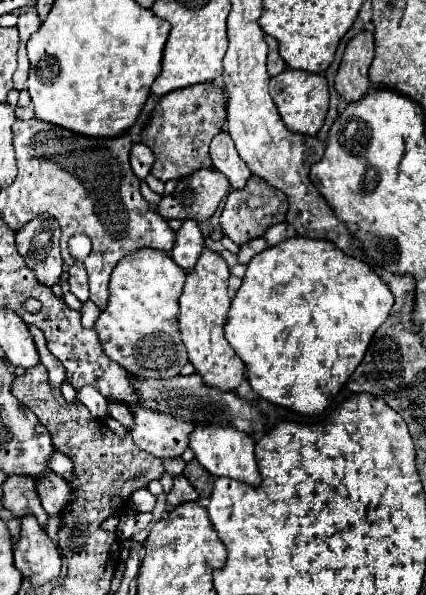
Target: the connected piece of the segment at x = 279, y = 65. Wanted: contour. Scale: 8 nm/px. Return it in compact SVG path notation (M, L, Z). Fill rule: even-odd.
M266 36L266 42L268 42L268 74L276 76L276 74L286 70L286 62L278 54L278 42L276 42L276 38Z

